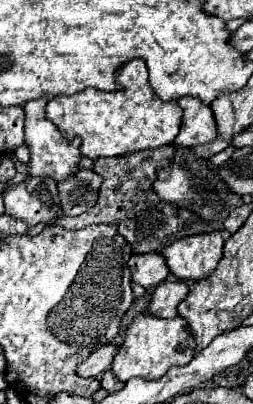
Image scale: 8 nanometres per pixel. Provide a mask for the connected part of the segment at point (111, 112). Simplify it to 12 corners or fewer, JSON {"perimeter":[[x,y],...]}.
{"perimeter":[[146,63],[118,71],[120,91],[50,99],[48,121],[80,137],[84,157],[172,143],[178,101],[162,101]]}

